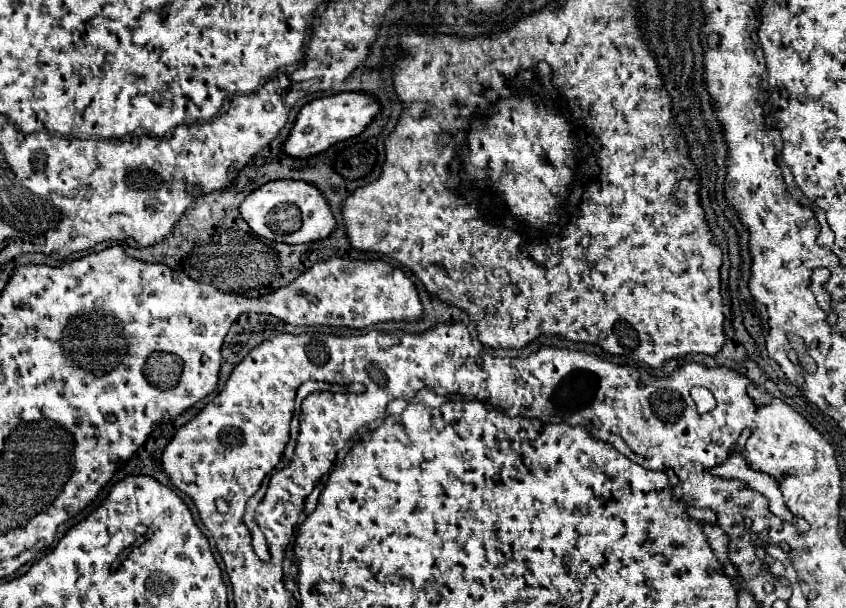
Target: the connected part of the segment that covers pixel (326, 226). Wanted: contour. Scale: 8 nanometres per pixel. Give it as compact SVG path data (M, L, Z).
M272 180L260 186L246 196L240 206L240 214L258 236L286 244L322 240L336 228L336 218L328 200L324 200L324 192L304 180Z

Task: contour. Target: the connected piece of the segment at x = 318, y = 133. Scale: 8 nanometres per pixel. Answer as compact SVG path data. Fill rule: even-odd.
M340 92L334 96L312 100L300 110L298 120L284 144L284 150L294 158L316 156L328 150L332 144L358 136L368 124L372 124L372 120L380 114L380 110L382 104L378 102L378 98L374 94L364 92Z

